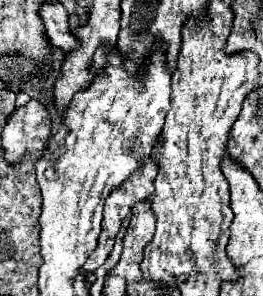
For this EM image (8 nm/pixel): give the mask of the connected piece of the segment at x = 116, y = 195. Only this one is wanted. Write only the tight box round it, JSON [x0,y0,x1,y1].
[85,156,157,272]

